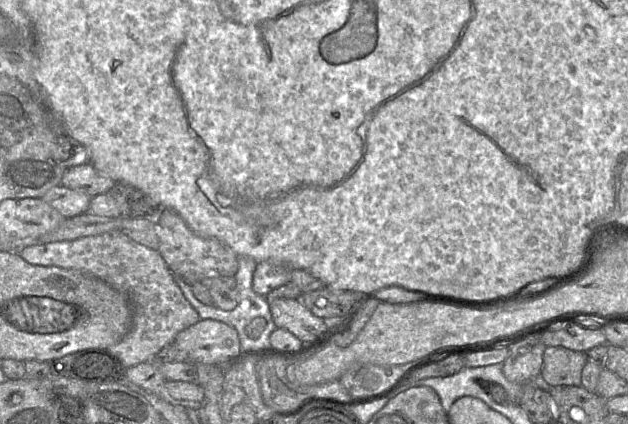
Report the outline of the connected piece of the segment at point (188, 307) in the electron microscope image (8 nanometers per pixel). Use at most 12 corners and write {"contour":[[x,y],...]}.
{"contour":[[121,231],[31,245],[33,265],[92,275],[127,297],[107,349],[149,362],[201,320],[159,251]]}

